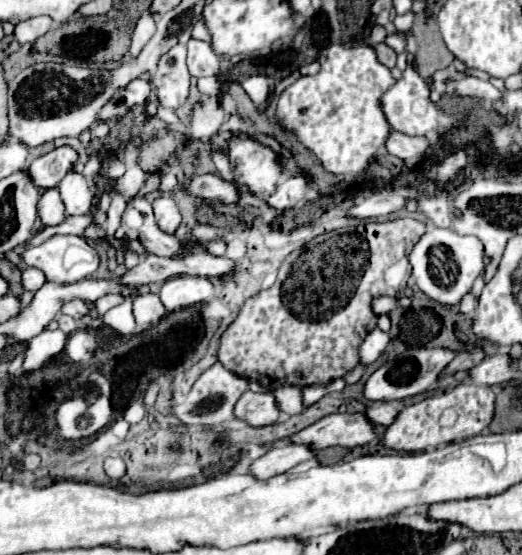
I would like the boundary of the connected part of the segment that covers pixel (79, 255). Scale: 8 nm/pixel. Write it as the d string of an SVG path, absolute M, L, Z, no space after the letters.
M53 236L39 246L25 248L21 252L21 260L25 266L43 270L49 282L79 282L89 274L93 274L99 266L99 256L95 246L85 242L85 238L81 236Z

